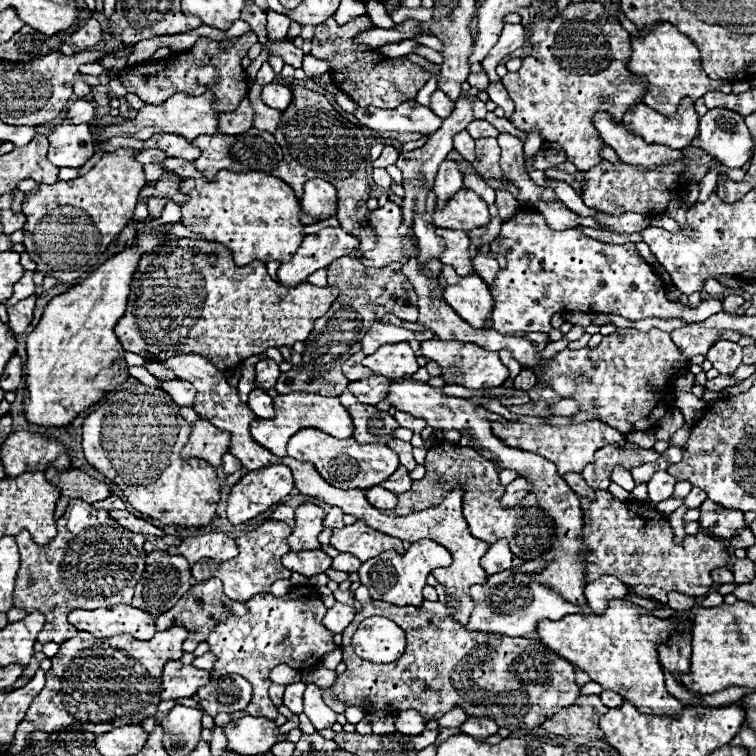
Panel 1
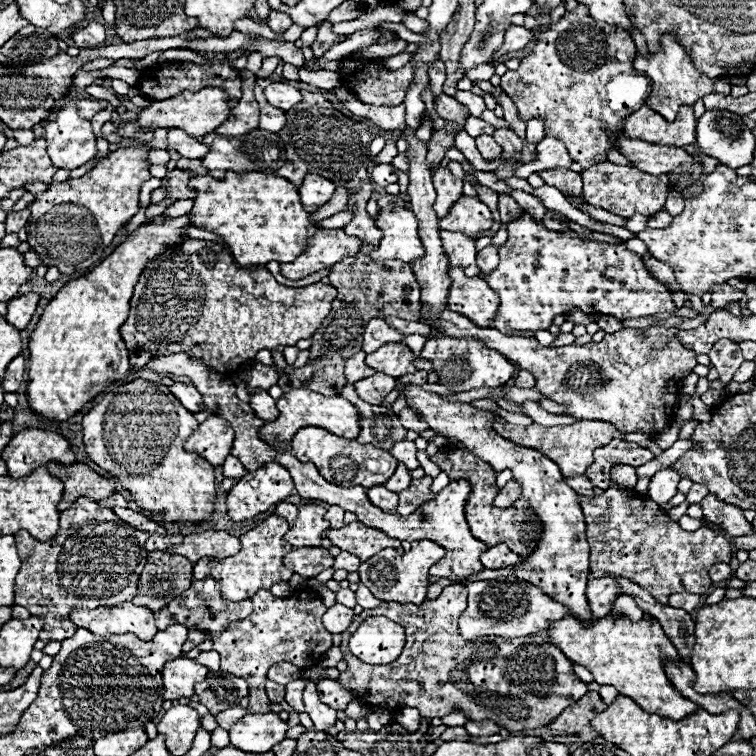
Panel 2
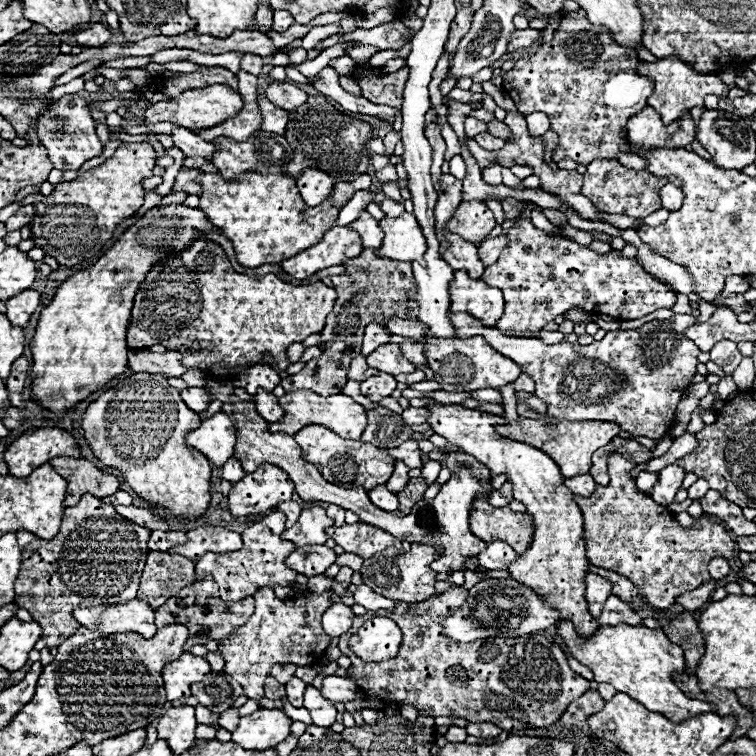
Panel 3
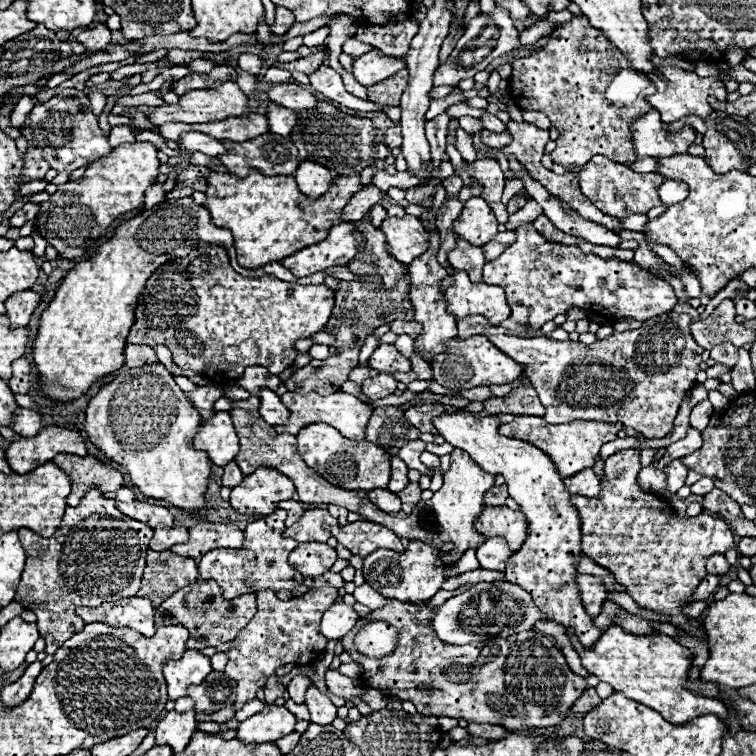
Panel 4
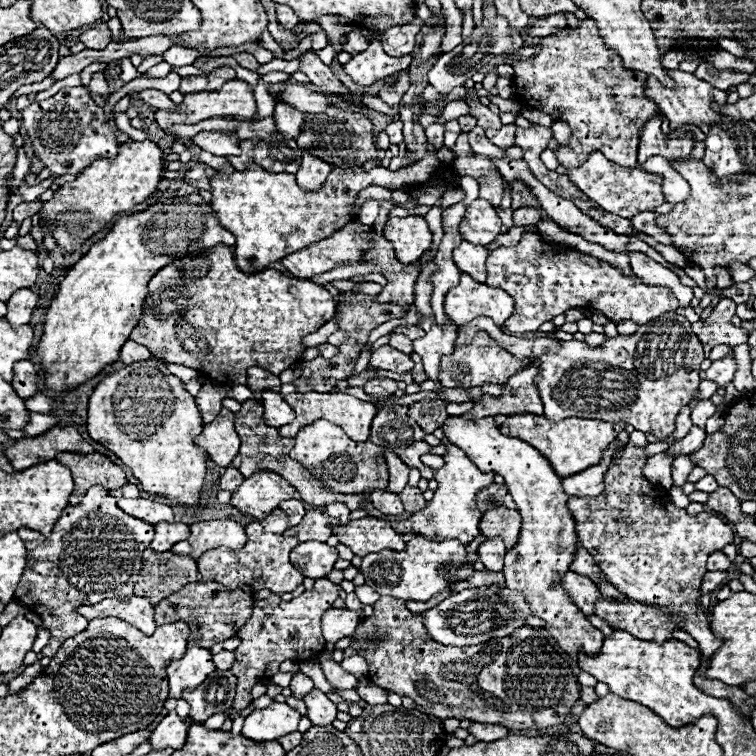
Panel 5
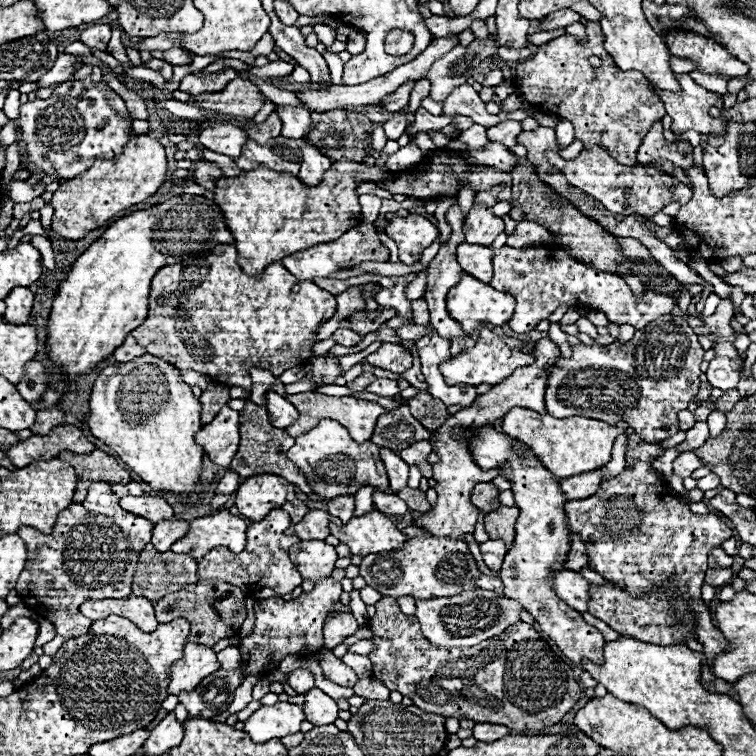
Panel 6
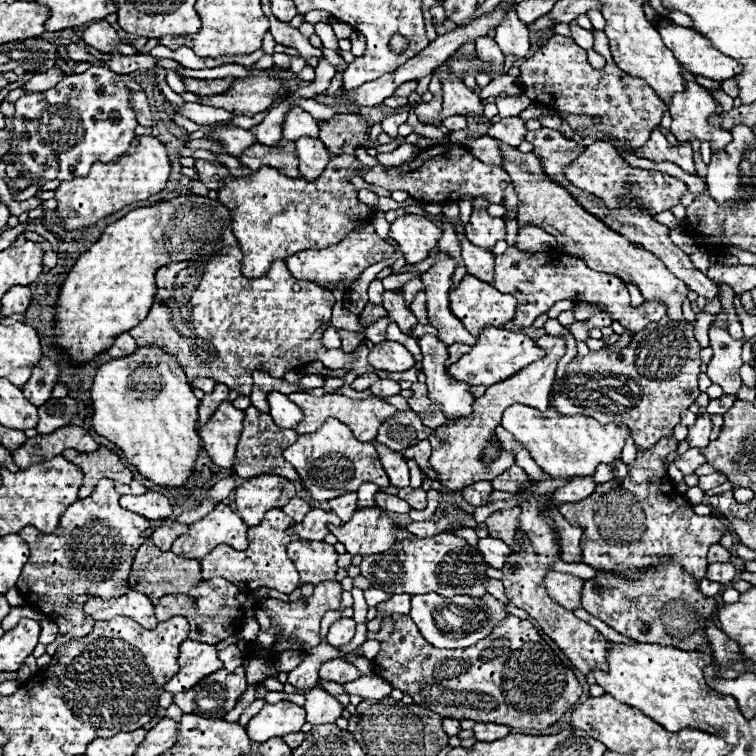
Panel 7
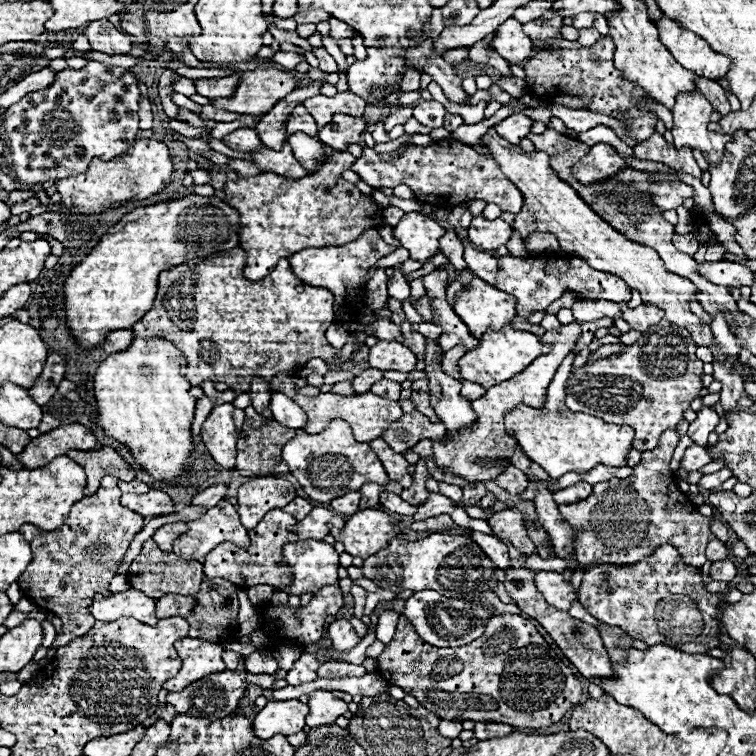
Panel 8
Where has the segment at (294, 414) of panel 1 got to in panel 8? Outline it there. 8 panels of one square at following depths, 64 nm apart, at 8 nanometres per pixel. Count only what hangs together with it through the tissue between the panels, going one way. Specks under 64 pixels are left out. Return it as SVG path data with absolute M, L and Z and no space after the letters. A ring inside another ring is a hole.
M326 392L326 394L318 394L318 396L296 396L294 402L298 406L302 406L302 410L308 414L308 424L306 424L304 432L318 434L334 418L342 418L342 420L346 420L352 426L354 438L358 442L372 442L372 440L380 438L382 432L388 430L388 426L392 422L398 422L404 416L404 412L402 412L402 408L400 408L398 402L380 398L380 396L372 394L372 392L364 392L364 394L356 394L356 396L338 396L338 394Z

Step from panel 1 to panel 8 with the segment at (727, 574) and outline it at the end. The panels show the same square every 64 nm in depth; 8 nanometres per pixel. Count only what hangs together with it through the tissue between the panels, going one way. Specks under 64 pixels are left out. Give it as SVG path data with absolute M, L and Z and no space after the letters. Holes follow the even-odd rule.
M714 538L714 540L710 540L710 542L708 542L708 546L706 546L706 558L708 558L710 562L728 558L728 546L726 546L724 542L716 540L716 538Z

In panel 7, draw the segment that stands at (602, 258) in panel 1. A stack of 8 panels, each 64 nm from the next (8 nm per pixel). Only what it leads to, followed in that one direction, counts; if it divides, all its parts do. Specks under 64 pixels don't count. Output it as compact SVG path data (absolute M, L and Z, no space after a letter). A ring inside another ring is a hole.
M506 248L504 254L496 256L496 272L494 272L492 284L500 292L510 292L518 300L518 308L514 316L514 324L518 328L532 326L532 322L540 314L546 314L554 302L564 300L564 298L574 300L574 302L596 302L596 304L606 306L606 312L610 314L610 318L622 322L630 332L640 332L648 324L658 322L666 316L666 308L662 308L662 304L644 302L642 306L632 308L628 288L618 276L594 272L592 268L586 266L584 260L568 256L560 250L550 250L550 254L548 252L530 254L518 248Z

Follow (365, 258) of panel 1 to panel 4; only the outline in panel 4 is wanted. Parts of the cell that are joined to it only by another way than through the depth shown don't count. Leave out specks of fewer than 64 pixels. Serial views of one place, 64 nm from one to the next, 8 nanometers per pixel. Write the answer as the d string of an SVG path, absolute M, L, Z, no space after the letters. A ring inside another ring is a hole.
M406 214L404 218L386 218L380 230L386 234L388 252L398 262L410 264L412 260L420 258L428 248L430 234L422 226L422 220L416 216Z

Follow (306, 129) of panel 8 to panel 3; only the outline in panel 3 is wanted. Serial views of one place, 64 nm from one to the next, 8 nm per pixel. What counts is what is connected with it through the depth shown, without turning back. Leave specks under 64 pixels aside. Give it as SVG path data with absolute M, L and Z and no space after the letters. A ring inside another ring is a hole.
M258 94L258 104L262 112L262 130L274 132L274 134L284 134L286 124L288 124L288 110L282 110L274 104L270 104L262 94Z

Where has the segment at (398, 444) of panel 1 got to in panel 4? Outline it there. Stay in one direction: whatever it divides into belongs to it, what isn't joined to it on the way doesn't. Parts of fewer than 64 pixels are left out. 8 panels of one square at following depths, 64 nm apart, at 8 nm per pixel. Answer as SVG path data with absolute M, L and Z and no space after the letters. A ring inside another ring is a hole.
M412 440L410 444L404 444L402 448L392 448L390 450L390 454L396 454L396 456L400 456L406 464L408 464L408 468L412 468L412 470L418 470L420 474L428 474L430 476L430 468L426 468L422 462L420 462L420 454L426 450L426 442L422 442L422 440Z

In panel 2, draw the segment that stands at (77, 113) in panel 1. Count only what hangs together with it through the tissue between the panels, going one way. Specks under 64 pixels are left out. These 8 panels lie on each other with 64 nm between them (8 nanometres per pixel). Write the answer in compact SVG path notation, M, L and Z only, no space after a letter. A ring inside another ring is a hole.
M80 100L80 102L78 102L78 108L80 108L80 116L90 120L96 112L104 110L105 107L98 102L98 100Z

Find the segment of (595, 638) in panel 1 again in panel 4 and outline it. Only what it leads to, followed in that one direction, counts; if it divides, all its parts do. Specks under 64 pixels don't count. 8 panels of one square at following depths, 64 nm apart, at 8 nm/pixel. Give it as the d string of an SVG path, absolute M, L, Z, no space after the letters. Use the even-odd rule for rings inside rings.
M610 626L610 630L606 630L600 636L598 644L586 650L578 644L578 638L574 638L572 632L568 632L568 636L582 660L582 666L590 674L598 676L602 682L608 682L614 688L614 692L622 692L630 700L660 712L670 724L684 724L702 714L716 714L722 722L728 722L728 710L724 702L716 698L696 696L694 692L686 690L688 670L692 668L694 654L688 648L680 646L674 638L666 634L634 636L618 626Z

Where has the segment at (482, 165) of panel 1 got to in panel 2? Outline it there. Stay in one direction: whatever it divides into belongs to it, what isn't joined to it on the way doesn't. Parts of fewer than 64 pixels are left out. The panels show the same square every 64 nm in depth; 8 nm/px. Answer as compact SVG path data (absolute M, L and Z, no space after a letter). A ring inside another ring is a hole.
M488 134L478 136L478 138L476 138L476 146L478 146L478 150L482 152L482 156L484 156L486 160L498 158L498 154L502 152L502 146L496 144L496 140L494 140L492 136L488 136Z

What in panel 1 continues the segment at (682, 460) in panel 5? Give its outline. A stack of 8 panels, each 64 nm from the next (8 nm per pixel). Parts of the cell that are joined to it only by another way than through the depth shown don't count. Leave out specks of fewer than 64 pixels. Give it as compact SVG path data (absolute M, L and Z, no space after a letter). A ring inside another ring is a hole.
M658 470L648 482L648 498L654 504L668 500L674 492L674 484L676 484L676 478L672 474L668 474L666 470Z

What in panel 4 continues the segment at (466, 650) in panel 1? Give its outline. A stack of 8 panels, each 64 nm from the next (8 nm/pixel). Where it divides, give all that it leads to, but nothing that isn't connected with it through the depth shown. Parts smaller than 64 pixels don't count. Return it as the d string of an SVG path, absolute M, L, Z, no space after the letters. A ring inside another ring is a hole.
M388 598L382 608L358 620L358 624L342 638L342 644L344 650L362 664L362 682L366 686L378 688L388 696L414 702L416 710L424 716L450 716L476 724L498 724L510 732L560 724L570 706L586 690L584 678L568 668L562 652L550 638L546 638L546 634L526 630L508 636L506 640L452 646L442 644L434 636L430 628L432 614L434 608ZM406 608L422 610L410 612ZM376 620L398 630L398 644L394 652L382 658L364 656L356 652L353 645L359 628Z

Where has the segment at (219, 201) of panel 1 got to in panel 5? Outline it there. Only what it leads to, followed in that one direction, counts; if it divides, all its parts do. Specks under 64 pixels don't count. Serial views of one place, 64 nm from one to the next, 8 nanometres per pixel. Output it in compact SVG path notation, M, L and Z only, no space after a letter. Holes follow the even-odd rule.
M428 142L428 152L422 160L396 172L384 166L376 166L368 172L362 166L334 166L324 186L316 192L302 190L292 174L272 174L260 166L252 166L244 172L216 174L210 180L212 208L220 218L220 224L236 236L234 248L238 252L238 268L254 274L292 252L332 236L348 222L354 222L358 214L354 200L362 188L376 185L392 190L402 188L402 184L422 184L436 173L440 166L438 162L434 146Z

